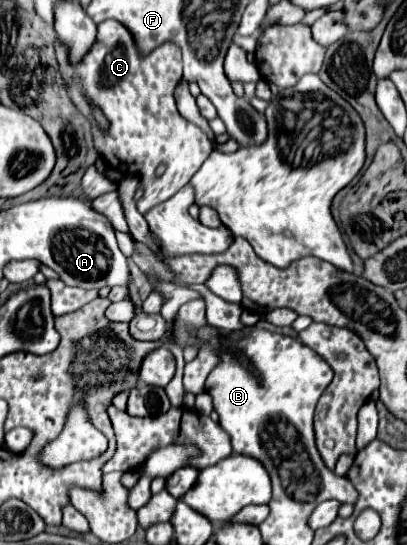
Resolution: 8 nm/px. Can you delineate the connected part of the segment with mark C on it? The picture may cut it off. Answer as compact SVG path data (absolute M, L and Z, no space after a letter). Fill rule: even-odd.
M112 19L98 23L96 41L78 65L70 63L68 47L60 39L54 41L54 49L56 49L56 61L60 65L60 73L64 77L68 95L70 95L72 103L76 105L76 109L88 121L92 121L92 107L98 107L102 111L102 115L108 119L108 129L96 137L94 147L96 147L98 155L104 157L106 165L112 169L118 169L118 171L130 173L130 175L140 175L144 197L136 203L138 211L146 213L152 207L160 205L162 201L170 199L178 189L182 189L192 179L192 175L200 169L200 165L208 159L208 155L212 153L212 143L200 127L186 121L176 109L174 89L176 89L178 81L182 79L180 49L174 43L164 43L158 49L154 49L148 57L142 57L138 53L138 47L136 47L130 31L124 29L122 23L112 21ZM160 163L166 165L166 171L164 171L164 175L156 177L154 171Z

